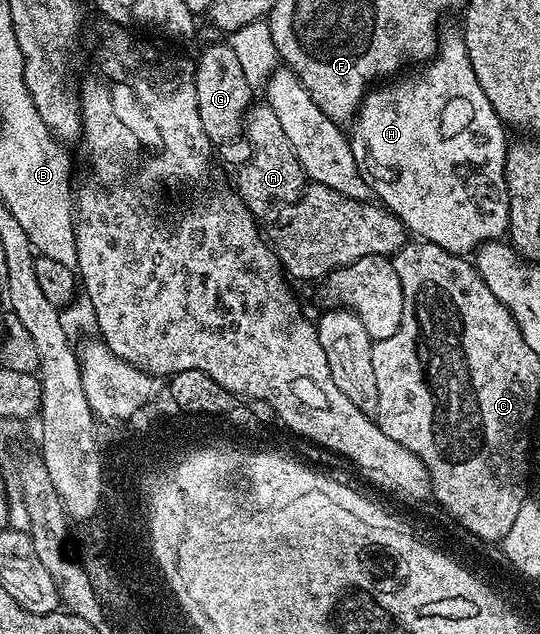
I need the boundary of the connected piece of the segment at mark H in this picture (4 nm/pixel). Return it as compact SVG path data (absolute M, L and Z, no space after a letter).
M459 31L448 32L439 37L438 54L423 65L421 72L412 72L409 76L401 75L393 79L389 88L376 86L365 95L364 100L356 109L354 123L350 128L350 143L354 150L354 158L358 162L358 170L362 178L368 182L371 195L388 211L397 216L413 237L429 240L432 244L442 246L448 252L472 254L482 244L490 240L501 239L508 230L508 187L504 177L504 159L508 153L509 137L504 137L506 126L492 109L490 98L482 94L482 86L478 86L478 78L474 78L474 66L470 66L470 54L466 54L466 42Z

